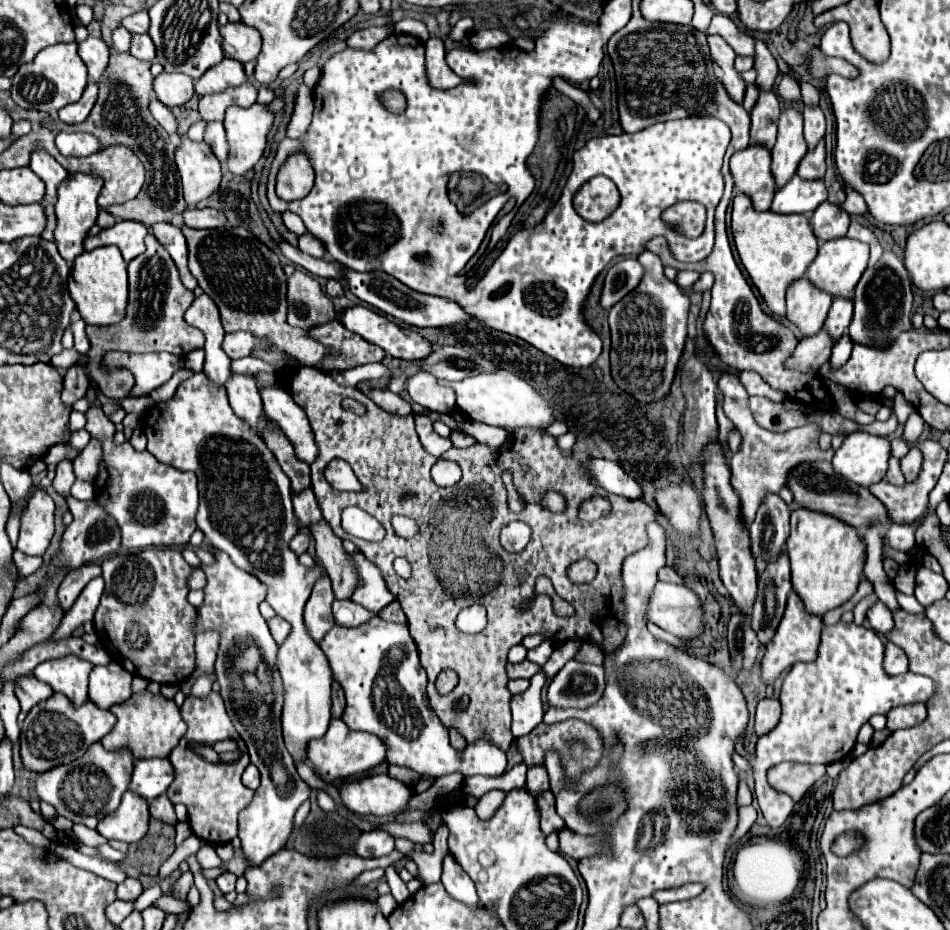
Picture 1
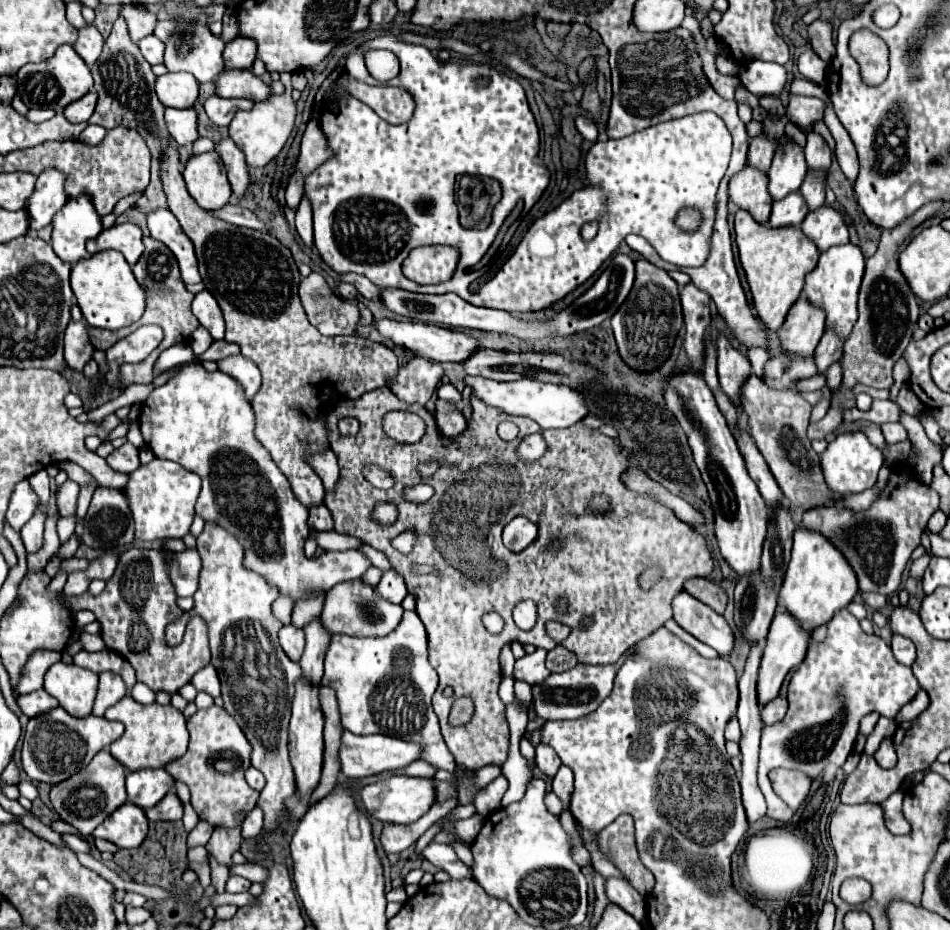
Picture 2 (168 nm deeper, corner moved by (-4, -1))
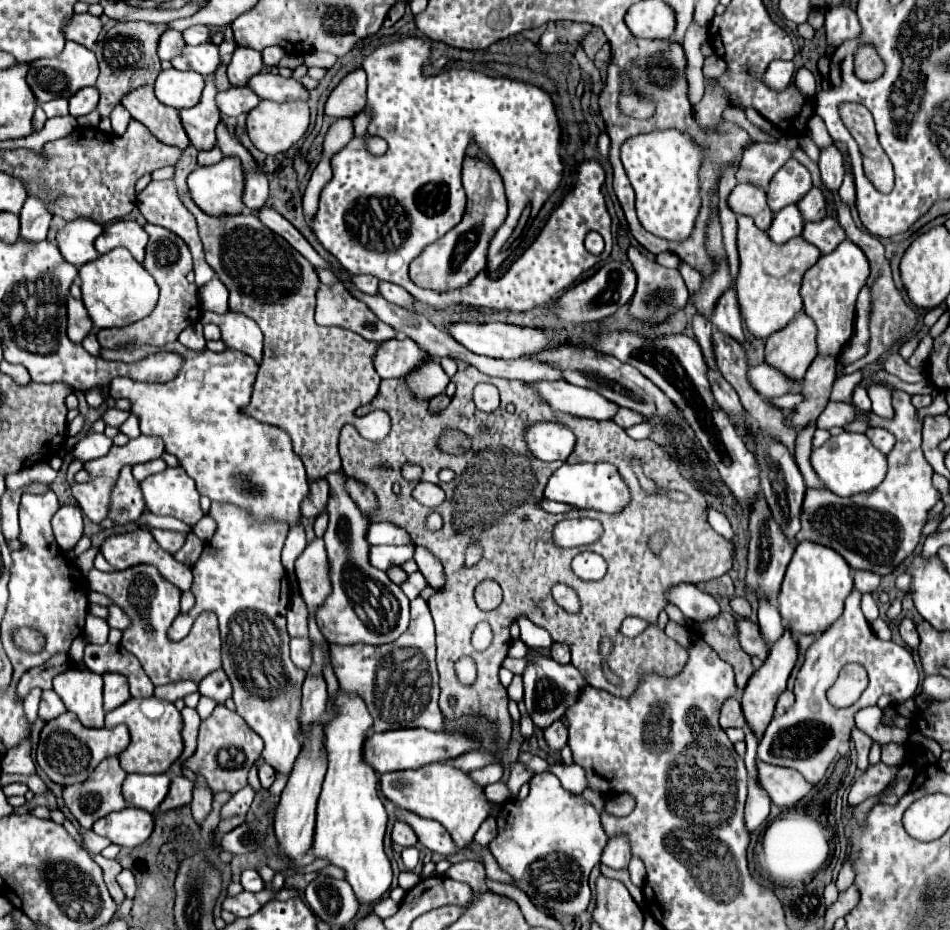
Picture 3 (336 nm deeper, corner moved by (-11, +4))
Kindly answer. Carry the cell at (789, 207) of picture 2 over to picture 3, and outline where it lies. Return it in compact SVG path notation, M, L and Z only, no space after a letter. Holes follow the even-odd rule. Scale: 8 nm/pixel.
M793 203L793 205L787 205L787 207L783 207L781 211L775 213L773 223L771 223L771 227L769 227L767 233L769 233L771 239L775 239L775 243L781 245L781 243L789 241L791 237L801 235L803 225L805 225L805 221L801 217L801 211Z

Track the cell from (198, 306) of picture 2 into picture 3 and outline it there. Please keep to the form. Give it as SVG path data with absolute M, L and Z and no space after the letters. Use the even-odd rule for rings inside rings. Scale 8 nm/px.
M213 277L209 283L199 287L199 299L201 299L203 309L207 309L207 311L213 311L217 315L225 315L229 311L229 307L227 307L229 293L217 277Z

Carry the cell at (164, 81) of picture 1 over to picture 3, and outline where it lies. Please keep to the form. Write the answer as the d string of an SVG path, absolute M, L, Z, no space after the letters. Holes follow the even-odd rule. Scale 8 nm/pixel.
M161 71L155 81L155 95L163 105L183 109L199 103L205 79L195 71Z

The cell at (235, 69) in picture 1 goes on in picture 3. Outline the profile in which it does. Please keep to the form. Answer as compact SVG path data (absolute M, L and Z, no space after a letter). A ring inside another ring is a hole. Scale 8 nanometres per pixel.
M257 73L247 81L247 87L251 87L259 99L271 99L277 103L309 97L309 91L299 81L275 73Z

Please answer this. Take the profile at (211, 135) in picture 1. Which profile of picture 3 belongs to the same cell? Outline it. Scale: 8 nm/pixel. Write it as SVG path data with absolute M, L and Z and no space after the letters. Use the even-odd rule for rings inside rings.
M261 169L245 171L245 191L243 191L243 203L249 209L259 209L265 205L269 195L269 183Z

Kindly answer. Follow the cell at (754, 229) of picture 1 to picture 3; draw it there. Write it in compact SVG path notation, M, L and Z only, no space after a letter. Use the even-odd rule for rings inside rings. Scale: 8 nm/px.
M739 217L739 233L737 233L737 249L739 249L739 275L735 283L741 315L745 317L747 329L755 337L769 337L777 329L783 329L803 307L803 299L799 295L803 273L817 263L821 251L815 249L803 237L795 237L785 245L777 245L771 237L757 229L751 217Z

